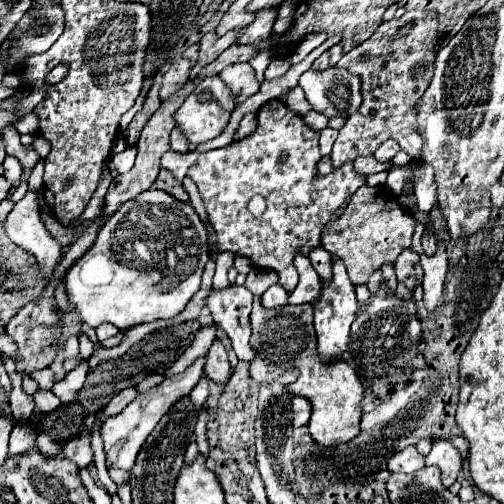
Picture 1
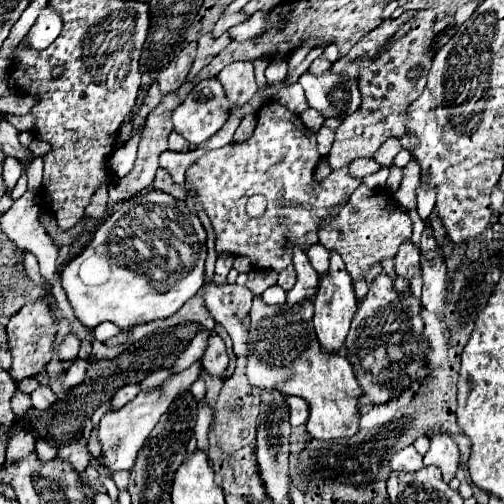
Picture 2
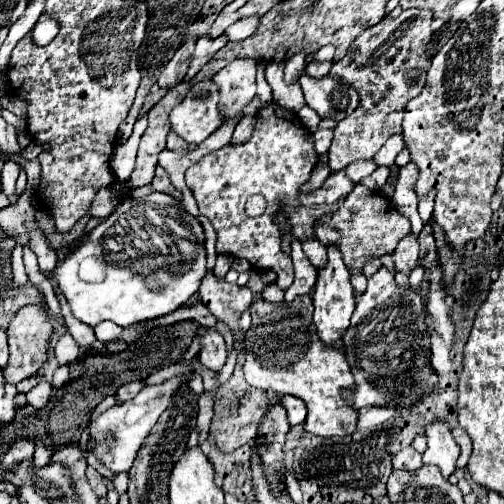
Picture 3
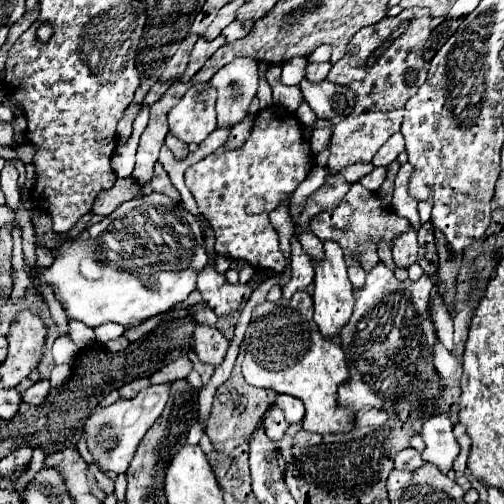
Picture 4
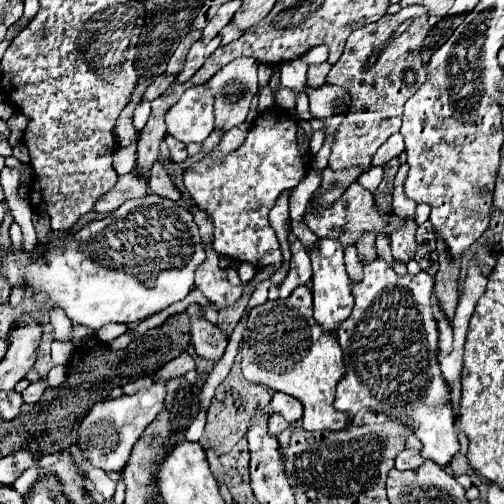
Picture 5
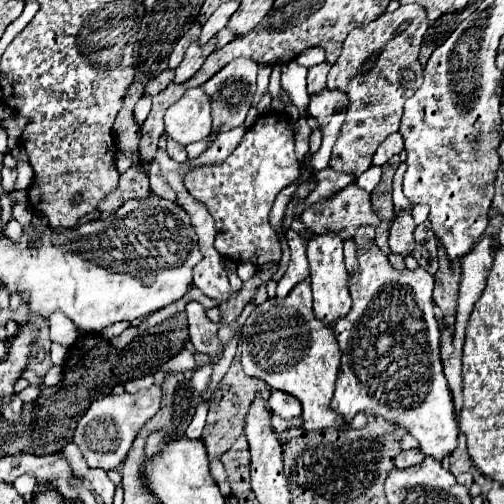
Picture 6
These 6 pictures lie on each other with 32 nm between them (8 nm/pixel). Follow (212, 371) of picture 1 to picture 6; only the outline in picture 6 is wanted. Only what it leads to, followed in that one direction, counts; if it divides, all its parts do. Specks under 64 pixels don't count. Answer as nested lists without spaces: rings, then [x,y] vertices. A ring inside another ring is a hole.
[[[188,302],[186,316],[188,316],[188,332],[190,332],[190,340],[192,340],[194,348],[208,356],[216,356],[216,352],[218,352],[218,338],[216,338],[218,324],[208,320],[206,310],[202,308],[200,302]]]

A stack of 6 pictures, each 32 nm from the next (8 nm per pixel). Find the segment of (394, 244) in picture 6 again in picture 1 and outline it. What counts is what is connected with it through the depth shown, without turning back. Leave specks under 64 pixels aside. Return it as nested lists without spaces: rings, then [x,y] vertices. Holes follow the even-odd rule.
[[[404,248],[404,252],[400,252],[398,260],[394,262],[398,280],[404,282],[410,290],[414,290],[414,284],[422,278],[422,266],[418,262],[418,254],[412,248]]]

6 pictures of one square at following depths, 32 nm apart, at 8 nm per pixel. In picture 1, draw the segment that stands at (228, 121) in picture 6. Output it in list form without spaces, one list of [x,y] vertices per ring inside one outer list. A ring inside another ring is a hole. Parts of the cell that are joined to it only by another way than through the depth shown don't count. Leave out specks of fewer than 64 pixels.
[[[244,62],[244,64],[232,64],[220,72],[220,78],[232,92],[232,98],[236,104],[246,102],[252,94],[258,92],[258,82],[254,78],[254,68]]]

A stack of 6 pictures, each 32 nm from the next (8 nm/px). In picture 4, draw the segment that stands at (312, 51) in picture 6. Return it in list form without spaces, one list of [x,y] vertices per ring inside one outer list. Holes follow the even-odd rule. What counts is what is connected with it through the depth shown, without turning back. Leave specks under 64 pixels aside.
[[[318,46],[310,56],[306,56],[306,62],[326,62],[330,58],[330,52],[330,46]]]

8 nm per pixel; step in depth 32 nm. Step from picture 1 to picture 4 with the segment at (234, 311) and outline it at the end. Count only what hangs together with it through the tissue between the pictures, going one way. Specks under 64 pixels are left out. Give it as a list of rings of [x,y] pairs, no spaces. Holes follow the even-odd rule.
[[[216,258],[210,260],[198,272],[196,284],[198,284],[198,290],[202,292],[206,304],[218,316],[236,310],[252,294],[252,288],[250,286],[232,286],[232,284],[228,284],[226,276],[216,270]]]

